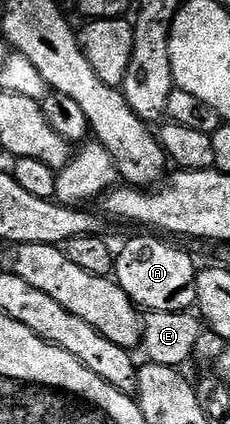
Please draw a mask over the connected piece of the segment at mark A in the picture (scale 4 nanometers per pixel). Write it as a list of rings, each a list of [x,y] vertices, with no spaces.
[[[149,233],[137,234],[141,235],[127,240],[125,248],[118,250],[115,255],[115,278],[123,293],[131,297],[137,308],[146,312],[188,312],[197,301],[198,264],[193,264],[192,257],[183,248],[173,244],[176,242]]]

